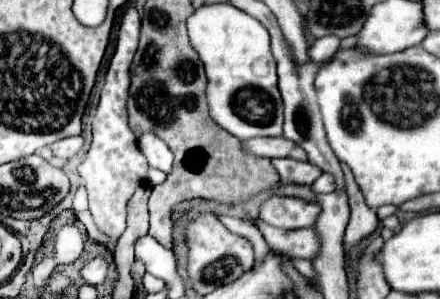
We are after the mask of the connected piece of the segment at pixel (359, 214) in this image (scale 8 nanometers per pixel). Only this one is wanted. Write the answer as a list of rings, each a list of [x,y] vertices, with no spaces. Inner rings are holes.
[[[342,163],[342,171],[344,171],[344,177],[346,177],[346,189],[348,189],[348,199],[350,199],[350,209],[352,209],[352,215],[350,215],[350,221],[348,221],[344,239],[342,239],[342,247],[348,253],[364,237],[372,235],[378,229],[380,219],[376,215],[376,209],[366,205],[364,195],[360,191],[360,187],[356,185],[354,175],[352,175],[352,171],[350,171],[350,167],[346,163]]]

